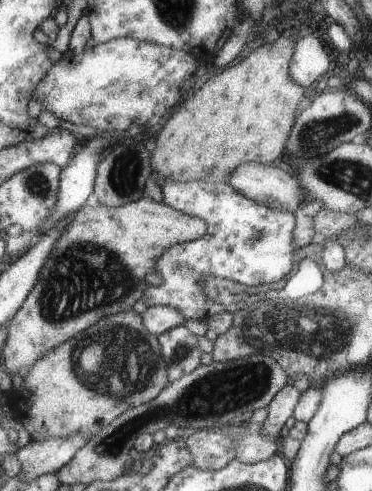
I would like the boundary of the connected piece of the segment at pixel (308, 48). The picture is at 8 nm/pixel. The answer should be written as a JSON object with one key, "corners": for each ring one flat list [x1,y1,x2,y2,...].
{"corners":[[306,34,296,43,296,54,291,62,290,76,302,86,309,89,316,84,332,64,332,58,324,43,318,36]]}

